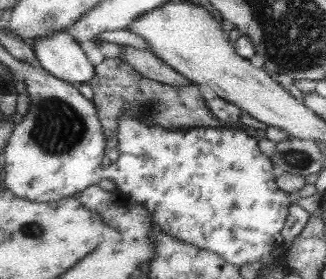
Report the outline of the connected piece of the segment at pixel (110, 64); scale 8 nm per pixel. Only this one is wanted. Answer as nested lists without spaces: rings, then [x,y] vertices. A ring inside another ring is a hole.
[[[113,56],[96,66],[96,76],[89,82],[93,89],[93,104],[96,105],[101,124],[104,125],[108,146],[105,148],[105,166],[109,166],[120,158],[119,141],[117,138],[118,124],[123,116],[131,116],[149,126],[162,126],[166,130],[179,131],[187,128],[217,128],[221,122],[207,108],[197,85],[189,87],[173,87],[150,80],[137,72],[132,66]]]

